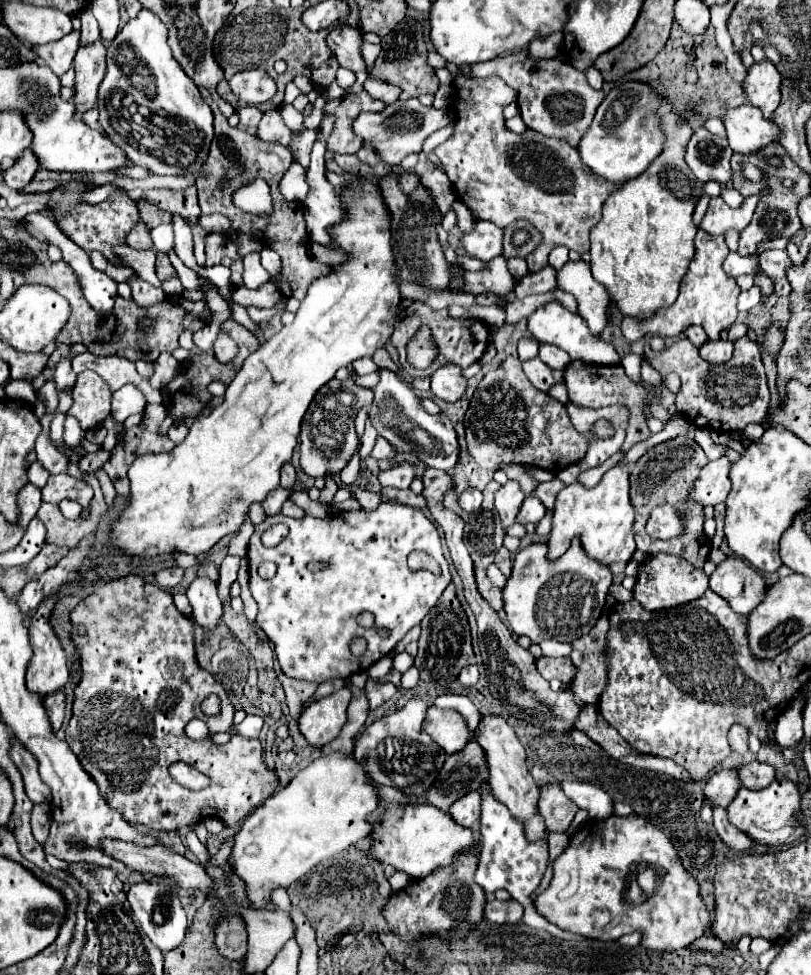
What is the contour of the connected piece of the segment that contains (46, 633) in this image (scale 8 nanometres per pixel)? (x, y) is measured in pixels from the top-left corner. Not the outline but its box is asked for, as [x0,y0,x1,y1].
[26,593,68,697]

